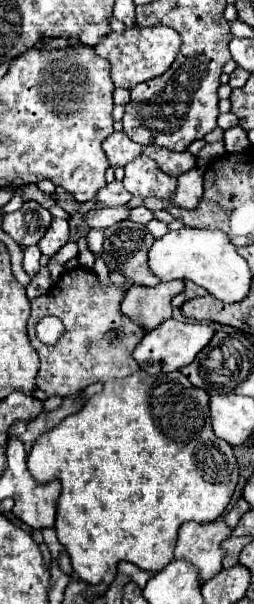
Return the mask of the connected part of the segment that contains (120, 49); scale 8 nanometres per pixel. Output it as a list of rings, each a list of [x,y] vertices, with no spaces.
[[[127,27],[125,31],[107,33],[97,45],[97,55],[105,57],[111,63],[111,79],[115,87],[131,89],[143,81],[149,81],[153,77],[159,77],[165,73],[181,49],[181,35],[173,27]]]

